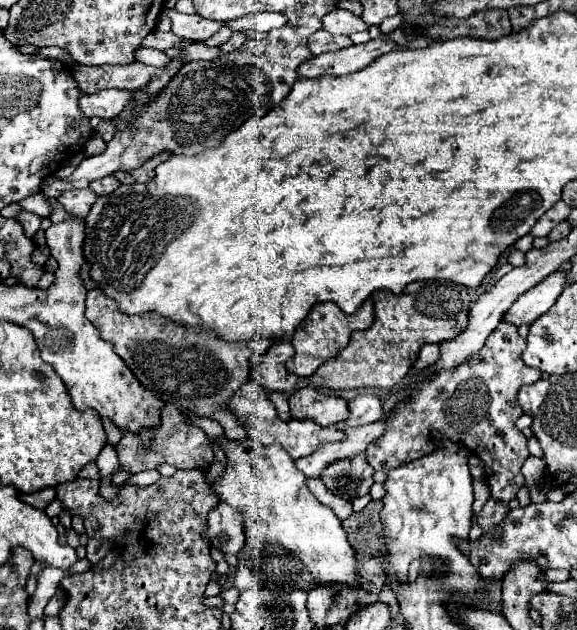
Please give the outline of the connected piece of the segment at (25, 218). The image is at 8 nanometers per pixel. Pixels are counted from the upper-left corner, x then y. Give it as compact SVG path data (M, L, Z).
M20 213L16 219L24 227L24 233L34 241L34 235L38 233L38 227L40 227L40 221L42 219L38 215L34 215L34 213Z

